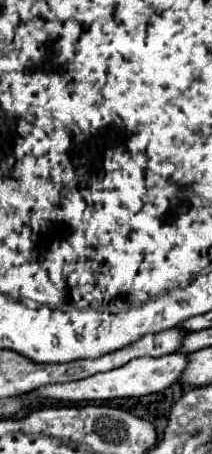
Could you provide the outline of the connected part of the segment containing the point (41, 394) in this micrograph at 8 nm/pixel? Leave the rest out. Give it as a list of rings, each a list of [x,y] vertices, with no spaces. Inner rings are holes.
[[[167,354],[159,358],[135,358],[127,362],[121,368],[115,368],[111,372],[95,374],[77,382],[67,382],[67,384],[49,384],[43,388],[37,388],[31,392],[27,398],[37,398],[37,400],[61,400],[61,402],[81,402],[81,400],[113,400],[113,398],[131,398],[131,396],[145,396],[153,392],[161,392],[169,388],[173,382],[179,380],[183,368],[187,366],[187,356],[185,354]]]

